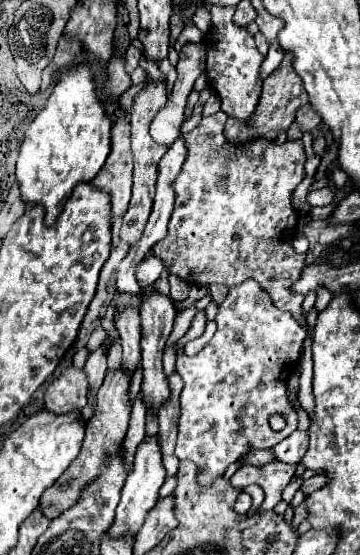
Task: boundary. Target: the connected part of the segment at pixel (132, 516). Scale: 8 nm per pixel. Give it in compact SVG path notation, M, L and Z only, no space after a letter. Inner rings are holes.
M149 438L149 440L141 442L135 452L133 472L125 480L125 486L121 490L121 502L119 502L117 514L115 514L115 522L107 530L107 534L111 538L123 538L127 534L133 536L133 534L137 534L137 530L141 530L141 526L145 524L145 514L157 504L157 492L159 492L163 480L165 480L165 468L161 462L159 444L157 444L157 438Z

